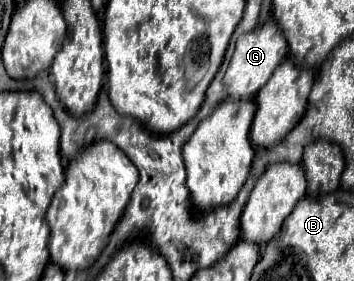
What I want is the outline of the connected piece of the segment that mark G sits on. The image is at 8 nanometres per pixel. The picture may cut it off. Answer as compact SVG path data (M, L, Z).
M275 20L239 36L235 42L235 52L231 56L229 68L225 72L225 88L229 92L229 98L255 98L263 84L271 78L273 70L287 58L287 54L287 40Z

